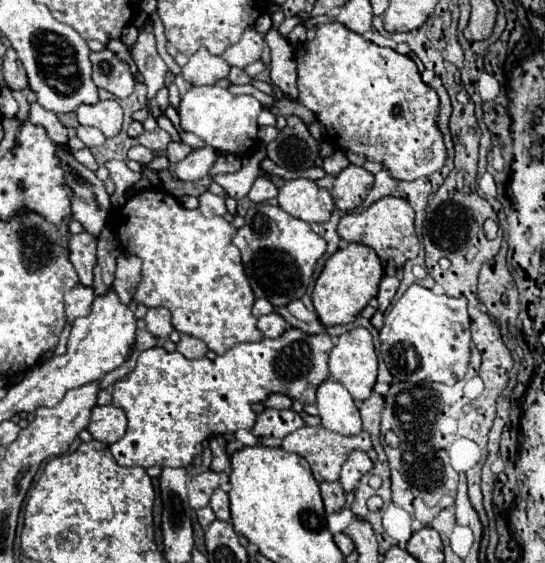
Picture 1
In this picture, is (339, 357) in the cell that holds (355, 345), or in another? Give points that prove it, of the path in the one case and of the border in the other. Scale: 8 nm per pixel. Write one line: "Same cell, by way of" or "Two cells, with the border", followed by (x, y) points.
Same cell, by way of (347, 352)

